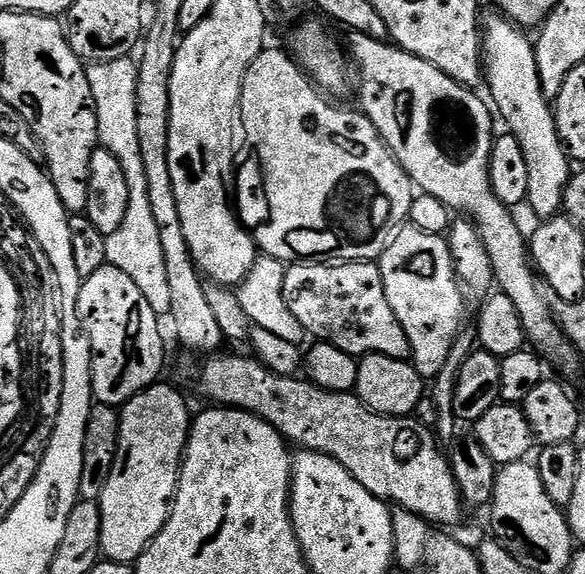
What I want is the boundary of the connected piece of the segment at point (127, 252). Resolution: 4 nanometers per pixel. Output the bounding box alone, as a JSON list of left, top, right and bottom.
[86,56,171,319]

